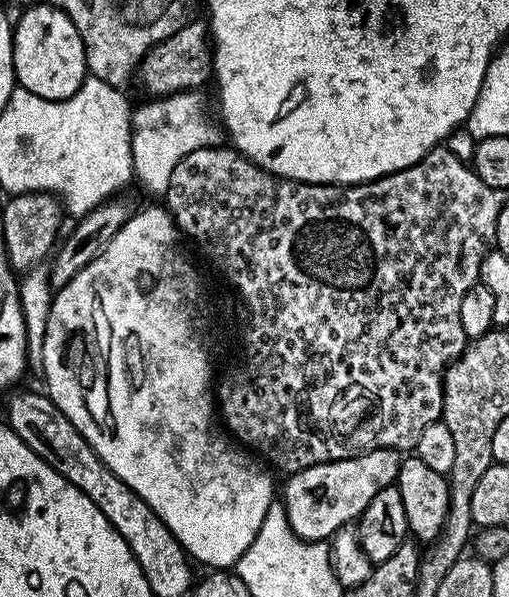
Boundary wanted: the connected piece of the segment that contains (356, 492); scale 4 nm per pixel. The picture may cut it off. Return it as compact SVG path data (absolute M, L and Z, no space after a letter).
M376 449L363 455L352 455L348 459L337 459L331 463L312 465L303 471L293 472L286 483L286 499L284 506L286 516L292 529L302 539L311 541L326 541L336 533L336 529L353 524L359 515L368 509L368 501L380 493L380 489L395 486L398 470L402 464L403 456L392 449Z

